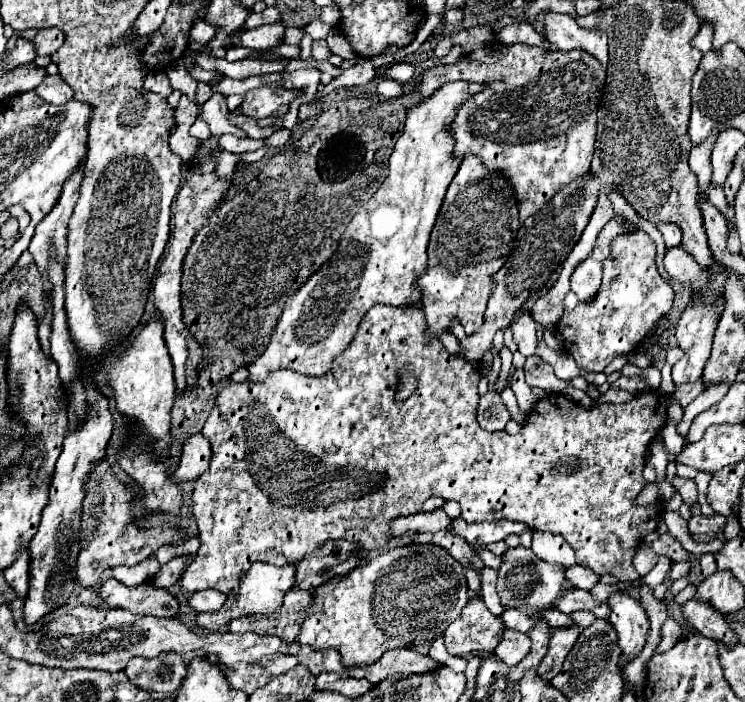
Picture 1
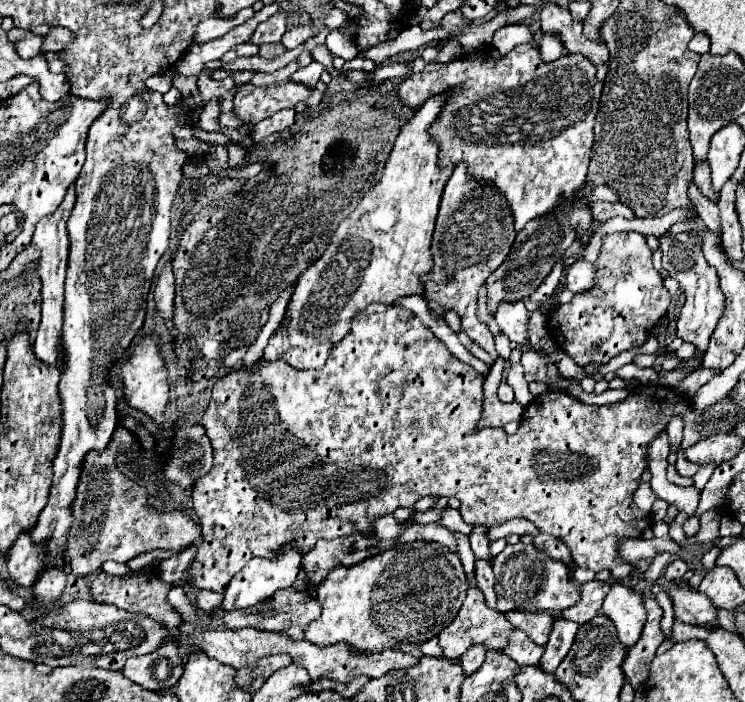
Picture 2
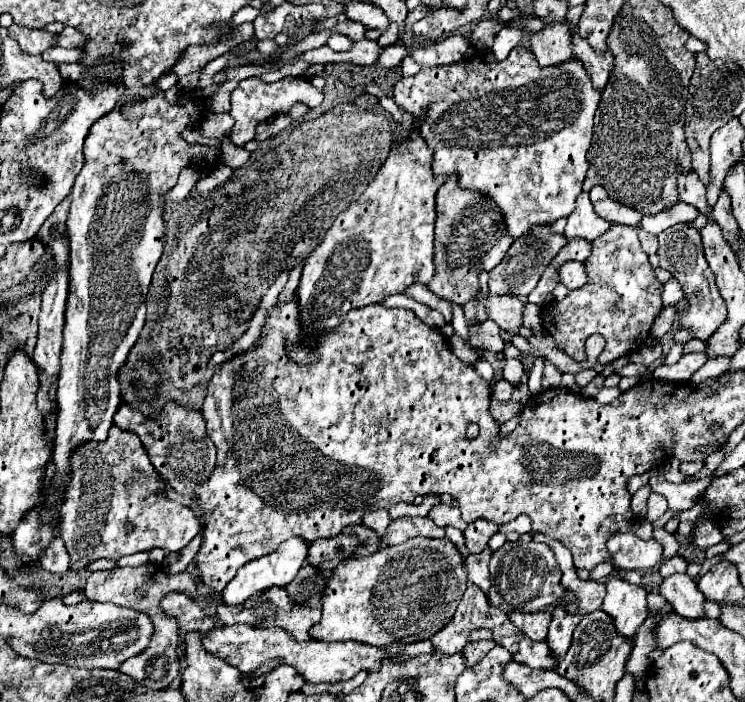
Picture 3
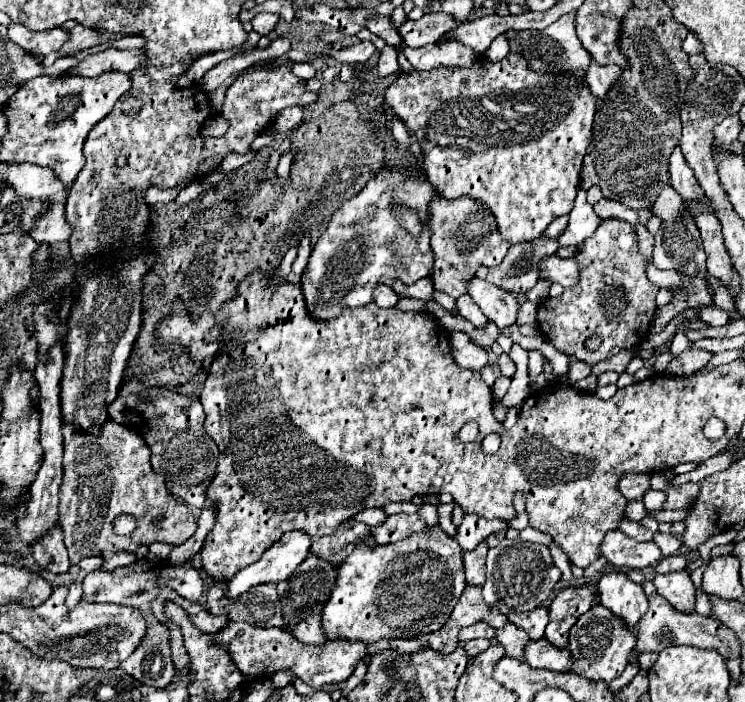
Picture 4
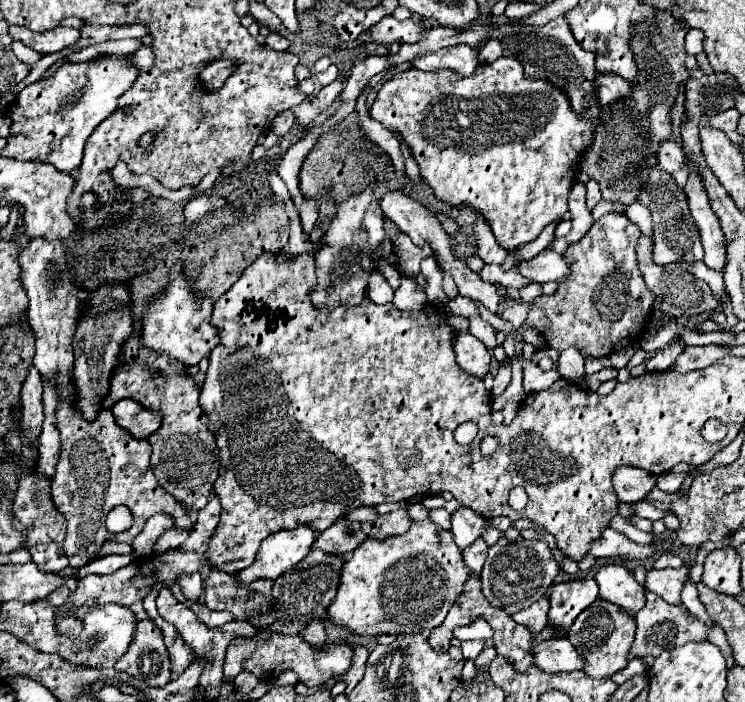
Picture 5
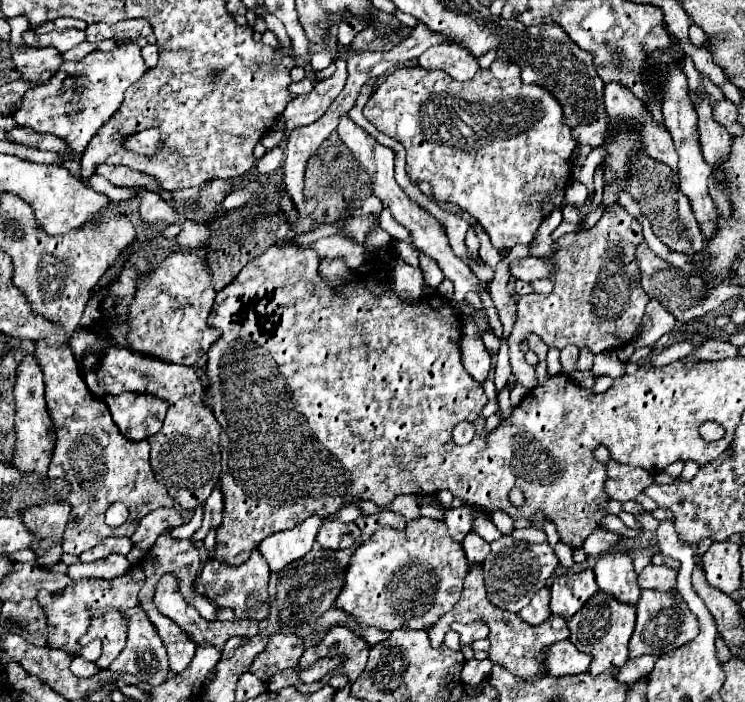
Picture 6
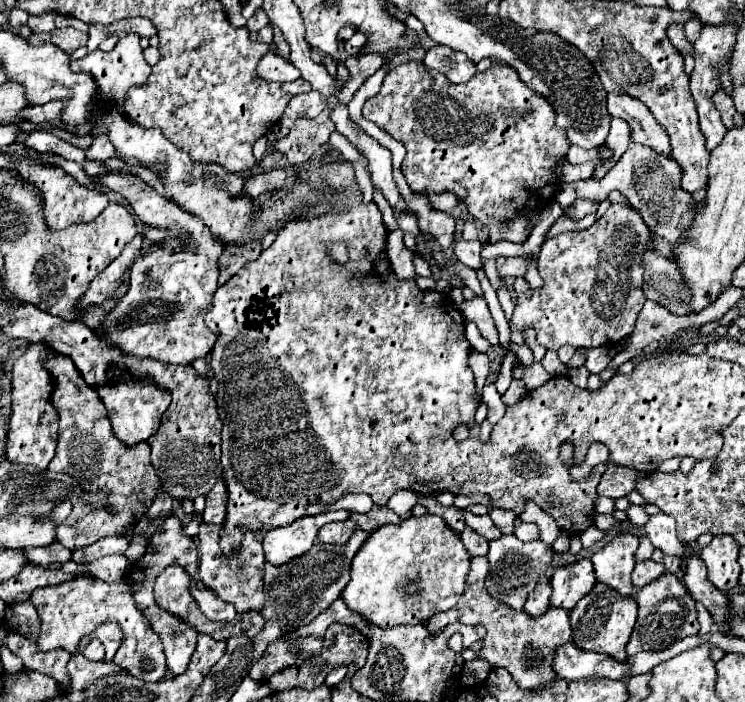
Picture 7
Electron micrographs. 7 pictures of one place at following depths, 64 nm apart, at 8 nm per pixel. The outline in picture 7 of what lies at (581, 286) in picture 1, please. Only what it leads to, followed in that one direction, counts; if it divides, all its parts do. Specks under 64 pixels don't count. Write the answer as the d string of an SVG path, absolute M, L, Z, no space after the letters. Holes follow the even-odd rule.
M498 256L496 258L496 270L500 274L500 278L518 278L518 276L524 276L526 272L526 258L504 258L504 256Z

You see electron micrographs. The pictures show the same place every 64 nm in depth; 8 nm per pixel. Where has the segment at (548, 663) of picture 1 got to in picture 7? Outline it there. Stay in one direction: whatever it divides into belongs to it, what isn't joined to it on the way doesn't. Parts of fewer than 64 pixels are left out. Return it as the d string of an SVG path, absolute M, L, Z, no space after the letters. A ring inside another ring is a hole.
M578 558L572 564L556 566L550 582L554 588L550 596L550 604L572 610L572 606L576 606L576 602L584 594L588 594L588 590L592 590L592 586L596 584L590 558Z

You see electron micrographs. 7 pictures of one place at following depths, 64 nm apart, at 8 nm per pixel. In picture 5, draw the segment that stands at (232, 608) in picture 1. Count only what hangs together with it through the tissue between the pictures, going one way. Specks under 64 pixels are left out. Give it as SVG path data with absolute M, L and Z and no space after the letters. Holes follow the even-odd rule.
M308 524L268 536L258 550L256 562L252 564L256 576L240 576L240 582L248 584L256 578L278 578L310 552L310 542L314 536L316 532Z

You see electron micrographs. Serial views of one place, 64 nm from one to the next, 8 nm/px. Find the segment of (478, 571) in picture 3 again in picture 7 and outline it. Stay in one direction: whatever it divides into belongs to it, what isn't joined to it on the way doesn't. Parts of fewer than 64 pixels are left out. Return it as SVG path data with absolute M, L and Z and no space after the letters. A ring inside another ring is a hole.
M466 526L460 534L466 550L470 552L470 556L484 556L488 554L488 540L484 536L480 536L476 530L472 530L470 526Z

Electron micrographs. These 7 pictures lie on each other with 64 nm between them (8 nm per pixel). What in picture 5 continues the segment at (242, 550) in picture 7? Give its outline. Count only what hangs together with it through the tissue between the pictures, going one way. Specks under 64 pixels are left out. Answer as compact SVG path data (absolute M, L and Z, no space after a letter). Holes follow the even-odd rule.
M210 570L204 580L204 604L212 610L228 610L236 620L248 620L252 626L270 626L272 624L272 580L260 578L250 584L240 584L238 574L228 574L222 570Z

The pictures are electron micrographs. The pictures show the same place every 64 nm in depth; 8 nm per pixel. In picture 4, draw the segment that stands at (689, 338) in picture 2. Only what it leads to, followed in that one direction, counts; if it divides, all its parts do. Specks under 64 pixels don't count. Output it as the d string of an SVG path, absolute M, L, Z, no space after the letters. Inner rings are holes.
M660 184L658 196L652 202L652 214L662 220L662 226L656 234L652 262L658 268L672 268L672 270L680 270L684 274L692 274L692 276L696 274L696 276L704 278L706 254L702 250L702 238L698 234L698 228L696 228L696 222L694 222L692 214L684 208L684 204L686 202L682 200L682 196L670 184ZM708 306L708 308L700 310L700 320L708 322L710 326L722 326L728 322L728 314L716 306Z

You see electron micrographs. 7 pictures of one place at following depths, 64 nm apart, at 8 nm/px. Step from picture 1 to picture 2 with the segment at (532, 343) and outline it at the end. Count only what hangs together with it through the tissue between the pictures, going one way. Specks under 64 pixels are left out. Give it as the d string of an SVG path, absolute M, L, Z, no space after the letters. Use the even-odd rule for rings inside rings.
M500 302L494 312L494 320L512 342L522 344L528 340L528 310L524 302Z

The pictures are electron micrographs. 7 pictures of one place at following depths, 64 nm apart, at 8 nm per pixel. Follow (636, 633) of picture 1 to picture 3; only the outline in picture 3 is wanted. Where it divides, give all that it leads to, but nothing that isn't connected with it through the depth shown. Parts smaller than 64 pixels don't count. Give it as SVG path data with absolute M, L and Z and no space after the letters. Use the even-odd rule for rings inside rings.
M608 576L604 586L606 596L602 610L614 618L616 630L622 636L632 638L640 624L648 618L646 590L622 580L620 576Z

